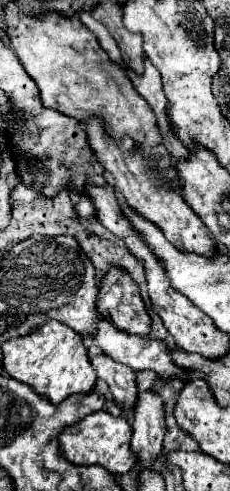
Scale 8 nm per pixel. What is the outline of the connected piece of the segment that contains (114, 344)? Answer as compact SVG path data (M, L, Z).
M98 319L96 323L96 333L92 337L92 345L100 347L108 357L112 357L114 361L118 363L124 363L128 365L130 369L134 371L140 371L140 369L152 369L156 371L162 379L188 379L186 371L176 367L170 359L170 351L166 347L164 341L158 341L158 339L152 339L152 337L136 337L136 335L128 335L128 333L122 333L118 331L114 325L110 325L106 319Z

